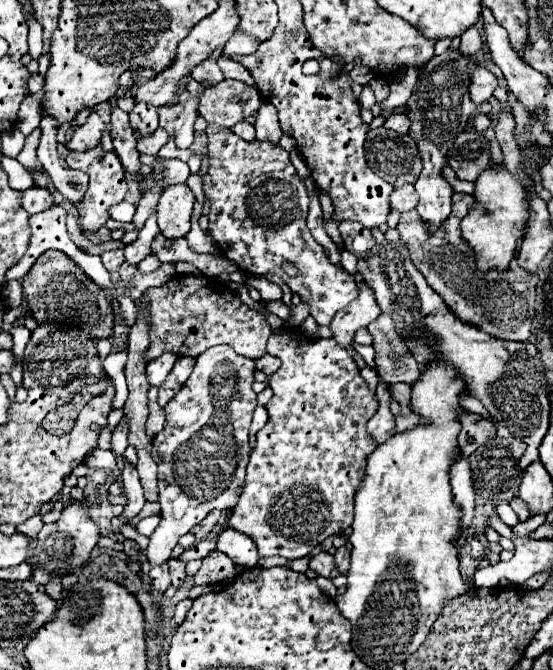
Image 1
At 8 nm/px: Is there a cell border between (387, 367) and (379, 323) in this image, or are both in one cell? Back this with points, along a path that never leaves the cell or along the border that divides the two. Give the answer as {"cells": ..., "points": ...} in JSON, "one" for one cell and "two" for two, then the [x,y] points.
{"cells":"one","points":[[381,338]]}

